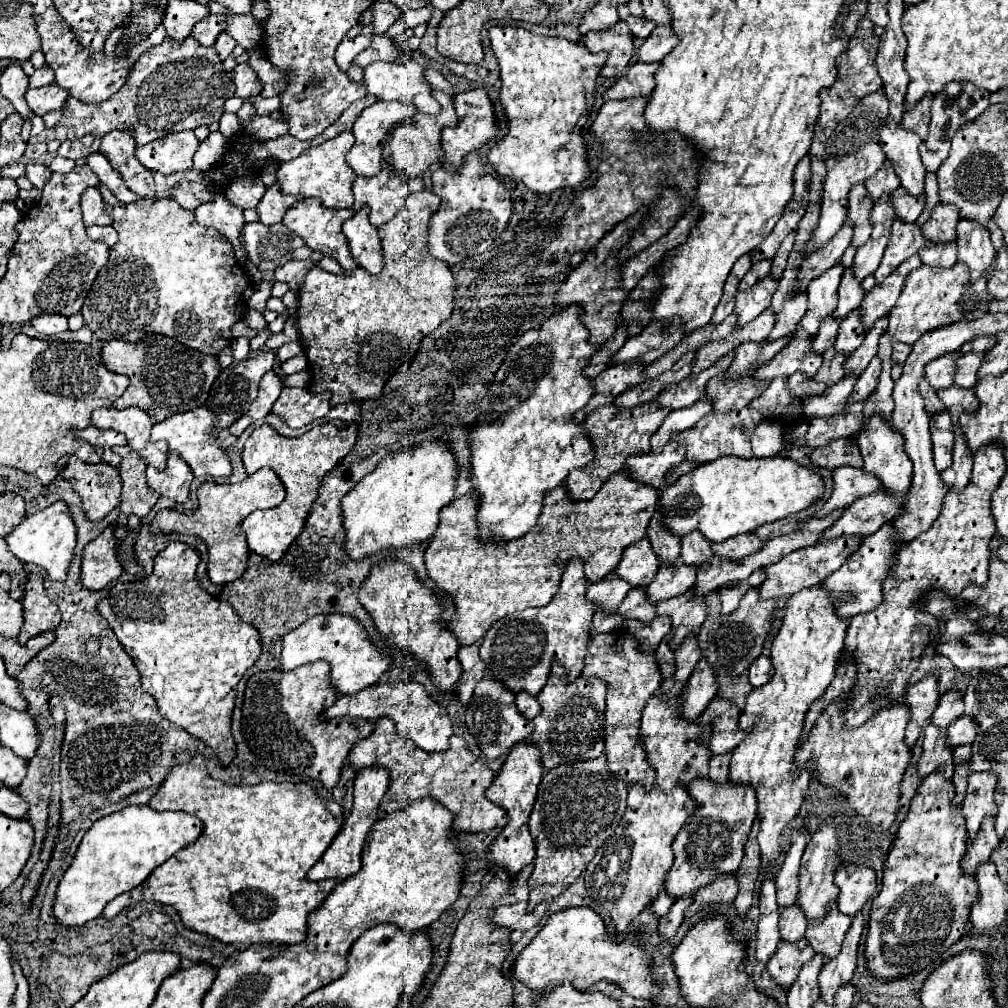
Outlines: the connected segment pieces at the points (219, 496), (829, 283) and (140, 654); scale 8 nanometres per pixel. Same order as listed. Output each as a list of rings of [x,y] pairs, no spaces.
[[[260,468],[238,484],[214,484],[204,482],[198,488],[198,508],[192,514],[178,514],[174,510],[160,510],[150,522],[150,534],[188,534],[202,540],[208,548],[208,578],[212,584],[228,584],[240,578],[248,560],[248,548],[244,536],[238,532],[240,518],[252,510],[274,508],[284,500],[284,486],[270,468]]]
[[[842,264],[832,266],[832,270],[824,272],[820,278],[816,278],[816,282],[812,282],[812,286],[808,286],[808,312],[802,318],[800,326],[814,336],[818,332],[818,326],[822,322],[822,318],[830,316],[836,310],[838,304],[838,284],[842,278]]]
[[[172,542],[154,558],[154,568],[148,578],[128,584],[118,582],[110,594],[98,602],[96,610],[108,622],[126,654],[132,656],[140,674],[142,690],[152,694],[160,714],[184,728],[194,738],[200,738],[216,752],[220,764],[228,766],[236,756],[236,746],[230,736],[230,716],[236,700],[236,686],[244,672],[260,656],[260,636],[256,634],[256,628],[242,622],[228,604],[218,602],[196,584],[194,572],[198,560],[200,556],[194,548],[184,542]]]

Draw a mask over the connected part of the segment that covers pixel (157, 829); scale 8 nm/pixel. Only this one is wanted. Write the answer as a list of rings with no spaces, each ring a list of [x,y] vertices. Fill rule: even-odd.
[[[126,806],[96,820],[84,834],[72,864],[58,882],[54,900],[56,922],[82,926],[98,918],[110,900],[142,884],[154,868],[196,840],[200,832],[202,822],[196,816],[186,812],[156,812],[148,806]]]

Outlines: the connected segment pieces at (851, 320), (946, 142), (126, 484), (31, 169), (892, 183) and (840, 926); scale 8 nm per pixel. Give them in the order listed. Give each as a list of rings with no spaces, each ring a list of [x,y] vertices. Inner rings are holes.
[[[854,310],[840,324],[840,330],[838,330],[838,336],[836,336],[836,342],[834,342],[834,350],[838,354],[854,352],[862,344],[864,334],[866,334],[866,330],[864,330],[864,326],[860,326],[860,312]]]
[[[952,82],[952,86],[948,86],[948,90],[944,90],[944,94],[936,94],[934,104],[932,104],[932,120],[930,120],[930,134],[926,138],[926,142],[920,144],[920,158],[922,164],[926,168],[928,174],[936,174],[938,168],[944,164],[944,160],[948,158],[948,150],[950,150],[950,142],[954,138],[954,132],[960,124],[978,118],[986,108],[988,108],[988,92],[986,90],[976,90],[974,86],[956,86],[956,82]]]
[[[114,446],[112,450],[122,458],[118,464],[118,472],[122,478],[118,524],[124,524],[130,514],[144,518],[160,498],[160,494],[146,484],[146,462],[128,446]]]
[[[26,164],[26,178],[34,184],[34,188],[40,188],[50,178],[50,170],[44,164]]]
[[[888,162],[872,176],[864,182],[866,190],[868,190],[868,198],[876,204],[882,196],[888,196],[892,194],[898,186],[900,186],[900,180],[896,178],[896,172],[892,170],[892,166],[888,166]]]
[[[832,904],[828,918],[824,922],[816,922],[816,926],[808,926],[806,930],[806,940],[814,948],[814,954],[822,954],[826,962],[836,958],[850,924],[852,916],[838,912],[836,904]]]

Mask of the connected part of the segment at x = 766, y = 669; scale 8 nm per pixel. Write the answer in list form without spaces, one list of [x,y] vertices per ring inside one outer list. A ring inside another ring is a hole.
[[[758,656],[756,658],[756,662],[752,662],[752,666],[750,666],[750,676],[754,678],[754,680],[758,680],[758,682],[766,682],[768,680],[768,674],[770,674],[770,658],[768,656]]]

